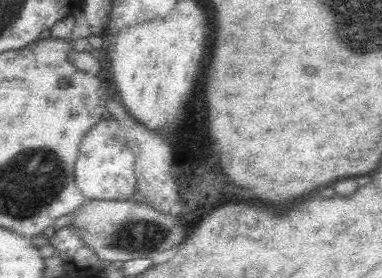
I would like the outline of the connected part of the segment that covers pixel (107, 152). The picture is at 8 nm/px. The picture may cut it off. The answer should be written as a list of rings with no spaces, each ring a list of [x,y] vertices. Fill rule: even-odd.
[[[111,118],[101,119],[89,128],[89,133],[85,133],[85,137],[79,142],[77,160],[74,163],[74,180],[86,200],[131,201],[136,197],[138,191],[135,157],[126,142],[125,130],[116,121]]]

